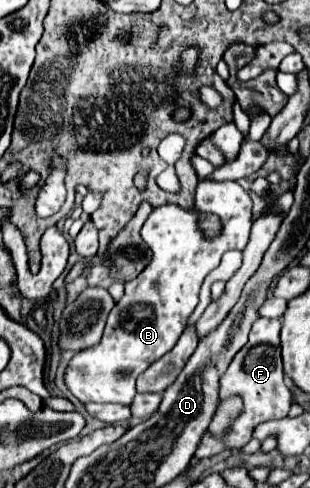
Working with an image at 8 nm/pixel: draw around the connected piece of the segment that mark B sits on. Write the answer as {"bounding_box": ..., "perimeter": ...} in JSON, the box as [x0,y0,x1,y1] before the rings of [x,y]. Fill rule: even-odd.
{"bounding_box":[65,180,253,404],"perimeter":[[[200,180],[195,191],[195,210],[187,212],[179,206],[167,204],[161,208],[155,208],[143,230],[141,236],[153,250],[153,260],[149,266],[131,282],[125,284],[125,294],[123,298],[113,306],[107,326],[103,332],[103,338],[97,346],[87,348],[79,352],[65,374],[65,382],[69,390],[81,400],[81,402],[119,402],[119,404],[131,404],[135,398],[135,380],[141,372],[145,372],[155,360],[159,360],[163,354],[167,354],[187,328],[187,320],[193,314],[195,306],[199,304],[199,288],[205,280],[205,276],[219,266],[222,255],[229,250],[245,248],[250,236],[252,226],[252,206],[253,202],[249,192],[241,188],[236,181],[208,181]],[[201,212],[213,212],[221,218],[223,229],[221,234],[215,238],[207,238],[197,228],[197,216]]]}

